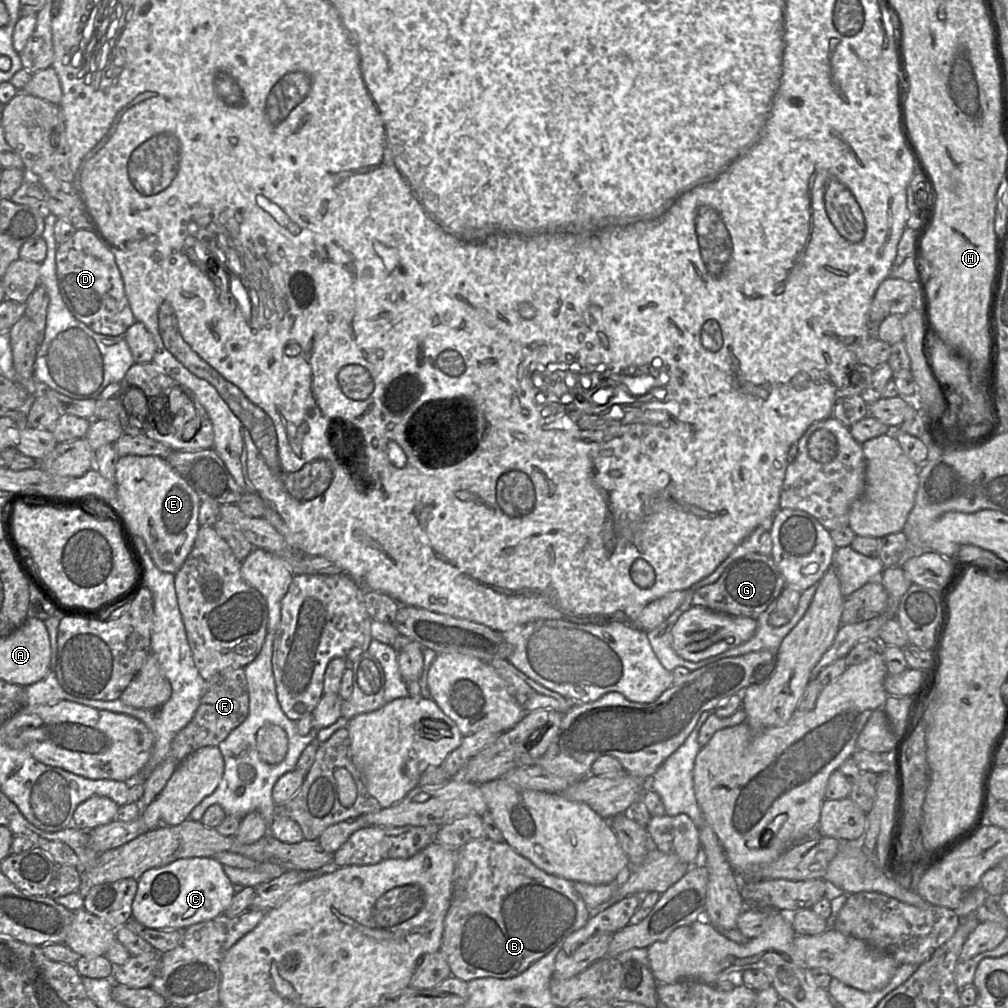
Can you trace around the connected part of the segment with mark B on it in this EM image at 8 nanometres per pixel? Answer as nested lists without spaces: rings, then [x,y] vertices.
[[[487,838],[477,839],[467,843],[457,851],[457,860],[452,877],[451,901],[444,919],[444,930],[439,951],[443,953],[448,962],[451,976],[466,983],[474,979],[487,977],[497,979],[513,978],[527,970],[532,964],[547,955],[555,947],[561,946],[564,940],[570,934],[582,928],[591,916],[592,912],[588,909],[581,896],[575,890],[573,882],[558,876],[547,874],[537,868],[528,859],[517,853],[505,842],[496,843]]]

